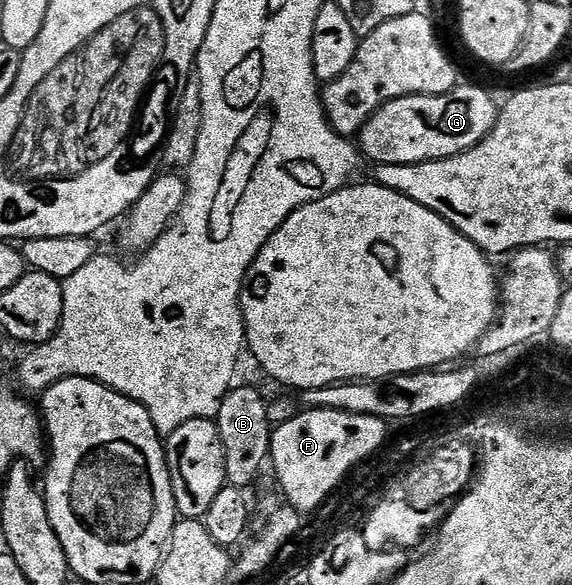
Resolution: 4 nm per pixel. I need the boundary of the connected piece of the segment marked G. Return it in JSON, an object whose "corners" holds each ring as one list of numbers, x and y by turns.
{"corners":[[460,83,441,95,398,97,385,103,357,134,362,156,375,165,436,161,472,149,494,127,500,106,479,85]]}

